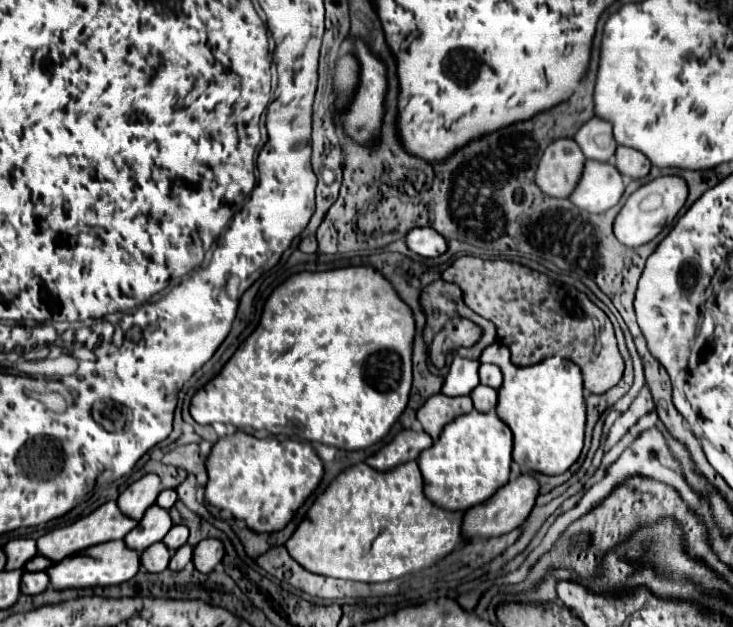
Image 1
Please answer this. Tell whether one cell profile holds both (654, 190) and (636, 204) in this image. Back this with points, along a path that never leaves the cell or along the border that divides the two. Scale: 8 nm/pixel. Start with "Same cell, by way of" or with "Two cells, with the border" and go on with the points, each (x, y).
Same cell, by way of (638, 198)

